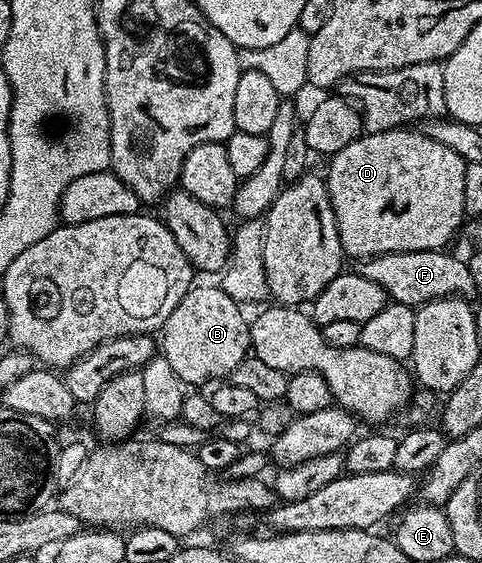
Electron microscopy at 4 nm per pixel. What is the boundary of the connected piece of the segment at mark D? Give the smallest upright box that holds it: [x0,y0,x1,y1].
[327,127,466,258]

